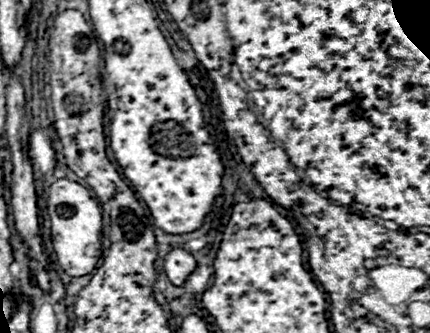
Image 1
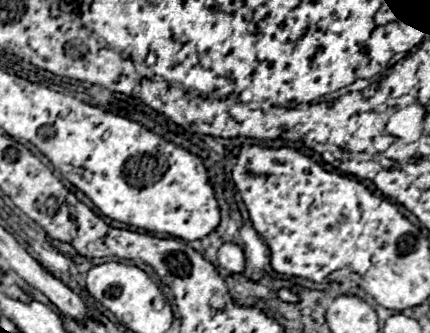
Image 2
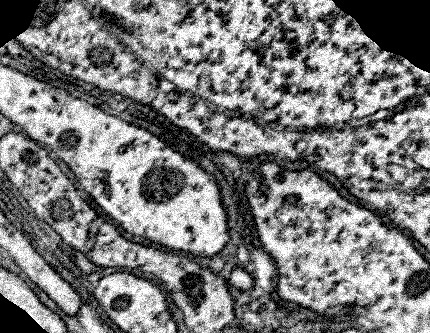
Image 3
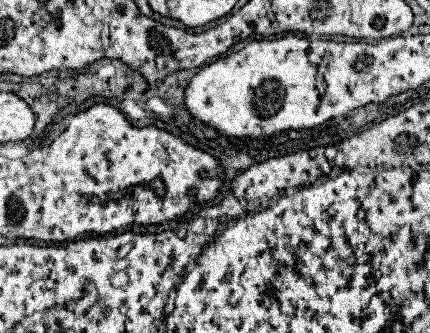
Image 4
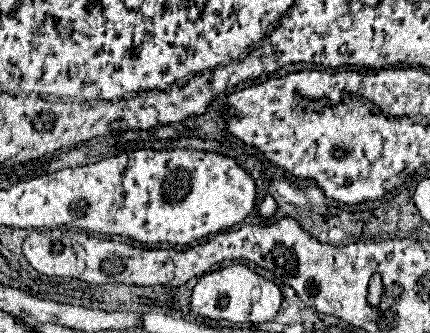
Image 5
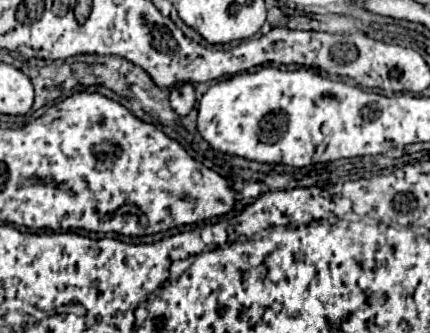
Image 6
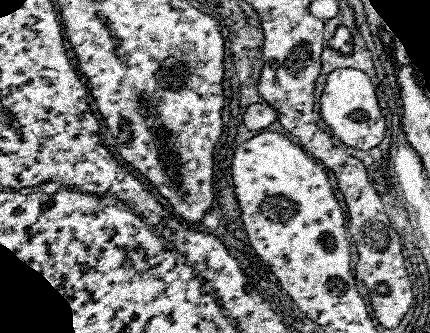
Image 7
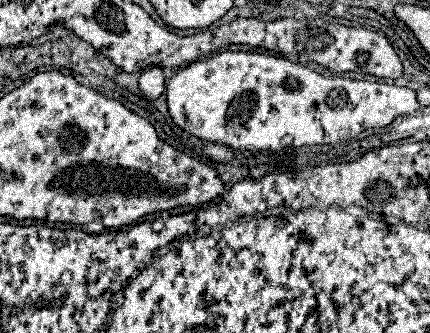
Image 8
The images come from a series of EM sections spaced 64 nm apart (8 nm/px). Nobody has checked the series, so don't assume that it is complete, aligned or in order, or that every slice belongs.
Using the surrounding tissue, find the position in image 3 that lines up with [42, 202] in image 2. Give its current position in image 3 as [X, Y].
[58, 208]

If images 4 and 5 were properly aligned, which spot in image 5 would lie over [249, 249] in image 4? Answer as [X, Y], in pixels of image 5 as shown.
[216, 36]

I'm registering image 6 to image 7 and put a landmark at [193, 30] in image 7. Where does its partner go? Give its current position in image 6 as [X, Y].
[78, 111]

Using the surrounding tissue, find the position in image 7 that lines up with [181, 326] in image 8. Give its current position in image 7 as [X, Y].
[62, 260]

